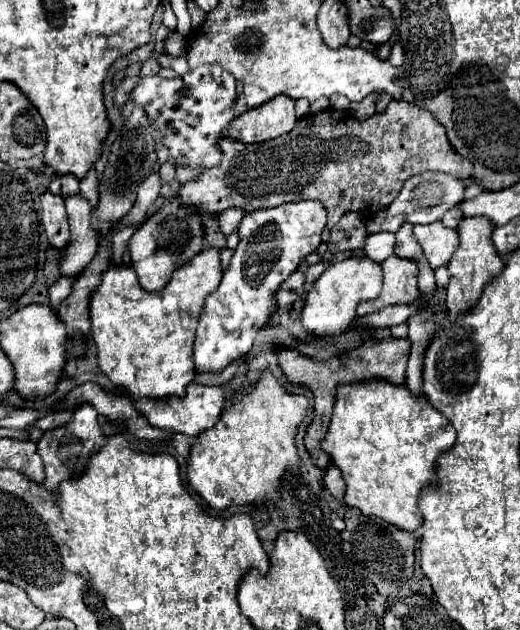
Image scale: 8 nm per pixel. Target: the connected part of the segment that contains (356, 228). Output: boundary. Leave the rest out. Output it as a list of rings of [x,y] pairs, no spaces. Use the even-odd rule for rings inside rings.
[[[345,214],[339,220],[339,226],[331,230],[331,238],[327,242],[329,250],[343,252],[343,250],[361,250],[365,242],[365,220],[361,214]]]

